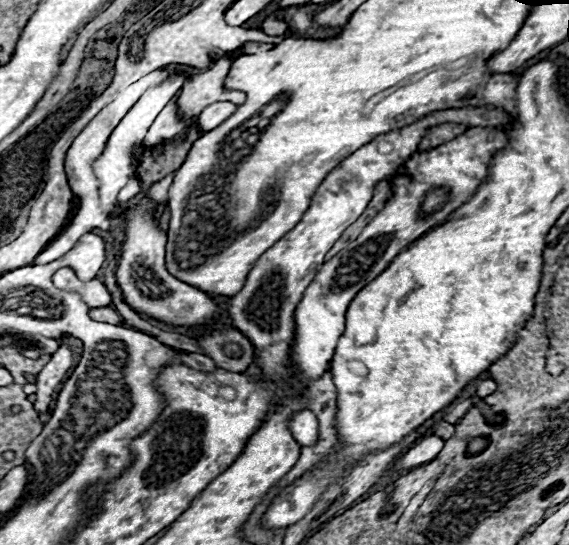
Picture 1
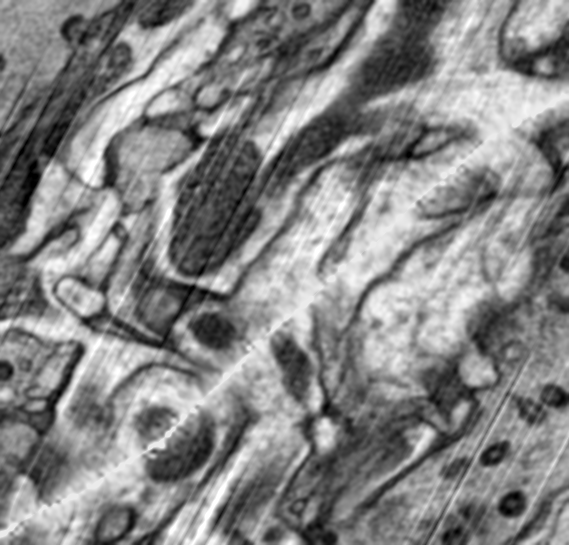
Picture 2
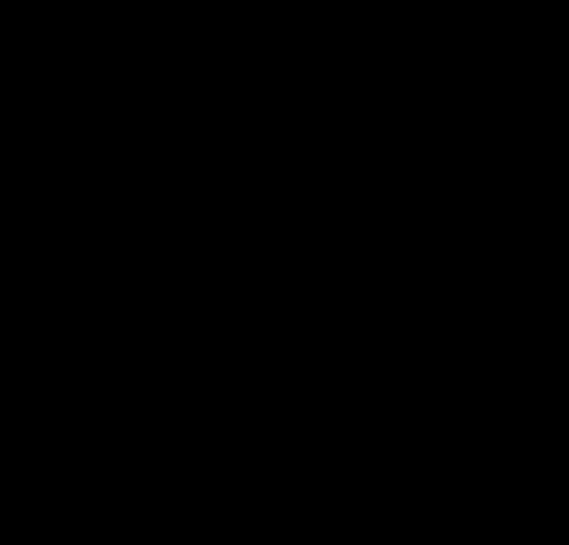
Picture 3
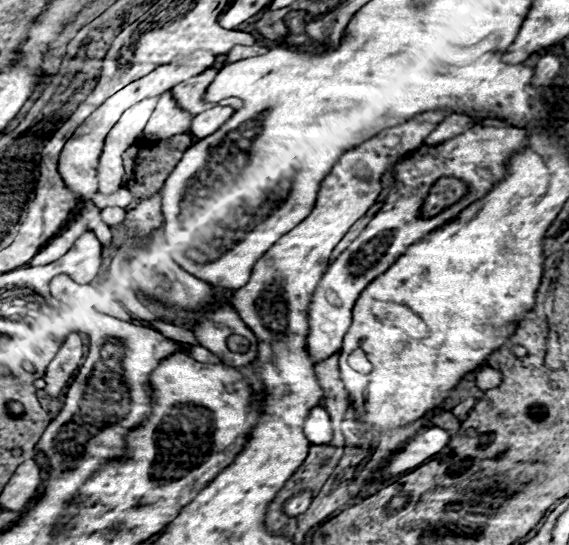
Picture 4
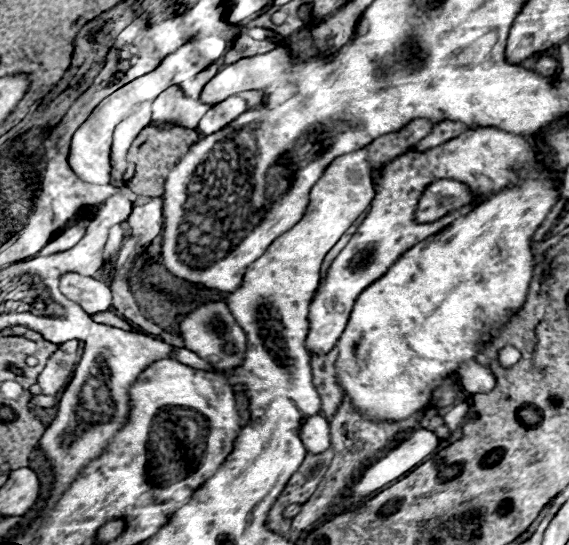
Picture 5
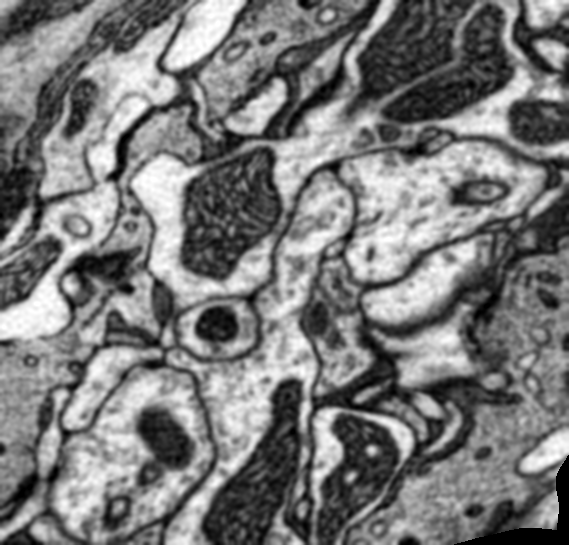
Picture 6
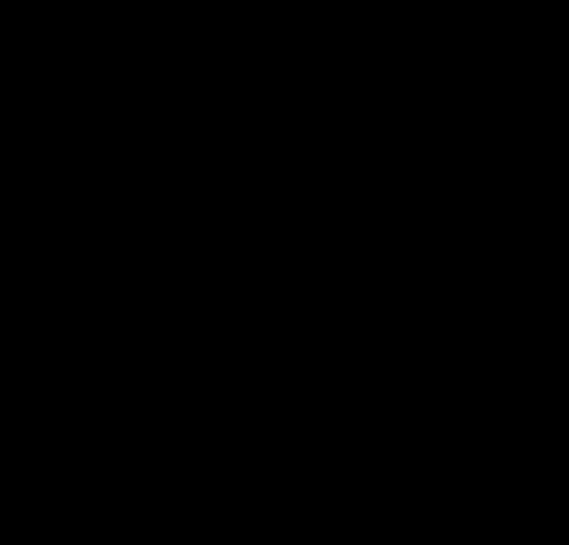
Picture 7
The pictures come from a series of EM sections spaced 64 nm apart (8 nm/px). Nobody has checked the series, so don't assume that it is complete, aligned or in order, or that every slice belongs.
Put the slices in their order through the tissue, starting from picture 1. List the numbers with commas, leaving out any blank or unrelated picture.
1, 4, 5, 2, 6

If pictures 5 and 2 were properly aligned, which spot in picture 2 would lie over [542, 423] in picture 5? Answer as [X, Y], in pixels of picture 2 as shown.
[548, 419]

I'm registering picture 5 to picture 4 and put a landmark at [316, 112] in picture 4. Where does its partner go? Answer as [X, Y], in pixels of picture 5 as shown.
[322, 106]

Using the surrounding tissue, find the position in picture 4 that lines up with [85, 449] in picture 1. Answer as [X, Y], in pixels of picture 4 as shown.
[91, 444]

